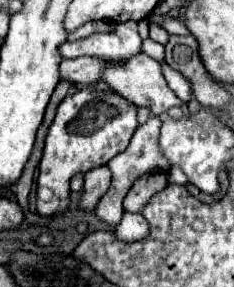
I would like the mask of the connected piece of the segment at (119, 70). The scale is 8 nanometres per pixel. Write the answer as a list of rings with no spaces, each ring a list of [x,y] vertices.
[[[139,53],[137,57],[127,59],[123,65],[115,65],[115,63],[107,63],[103,73],[101,73],[101,81],[111,87],[113,91],[121,93],[123,97],[131,97],[139,107],[149,107],[153,115],[161,115],[163,111],[167,111],[173,105],[181,105],[181,99],[169,89],[163,73],[161,73],[161,63],[151,59],[145,53]]]

